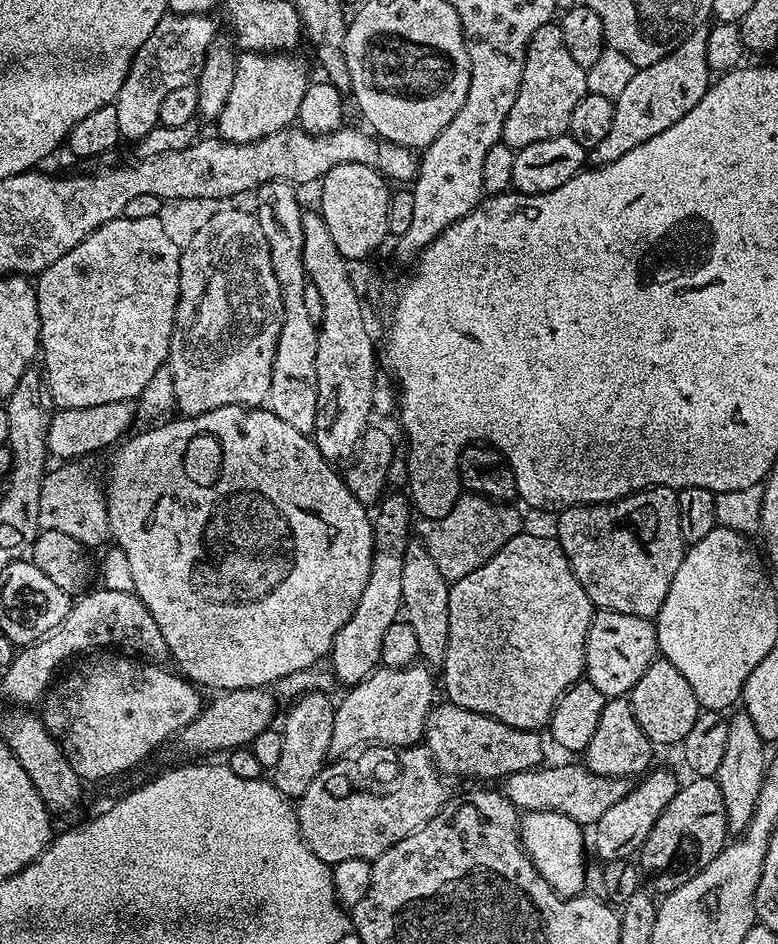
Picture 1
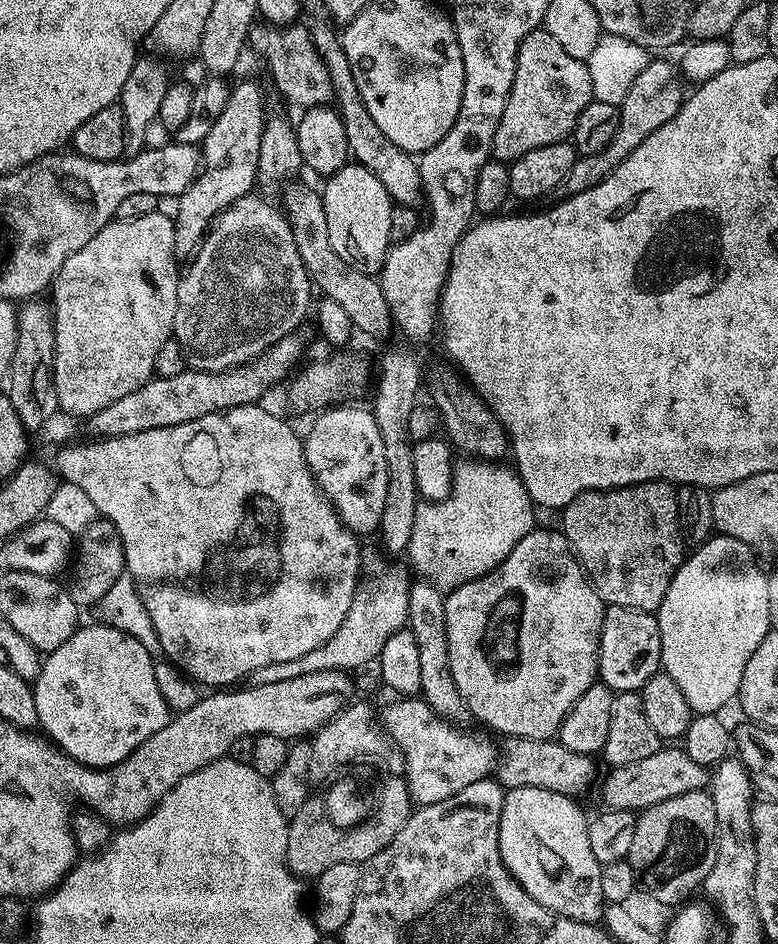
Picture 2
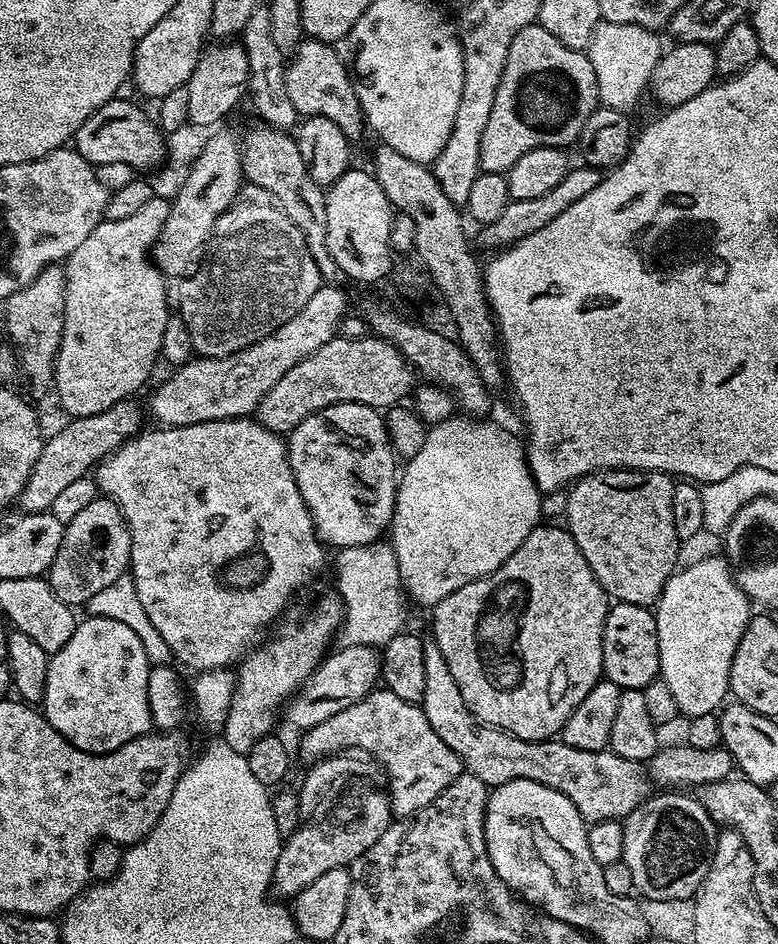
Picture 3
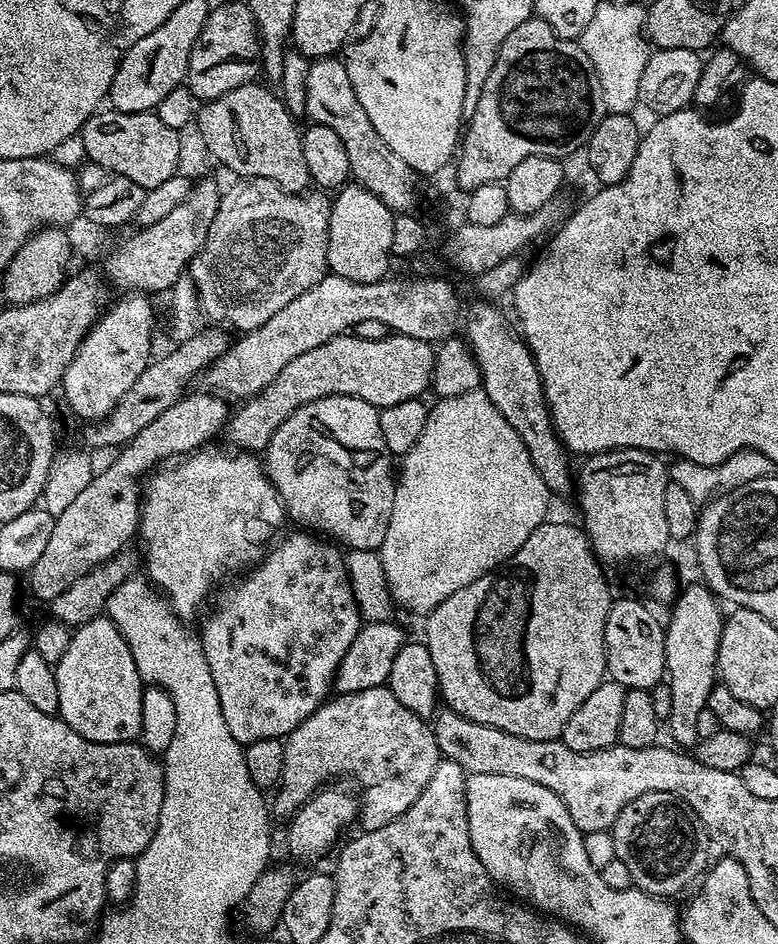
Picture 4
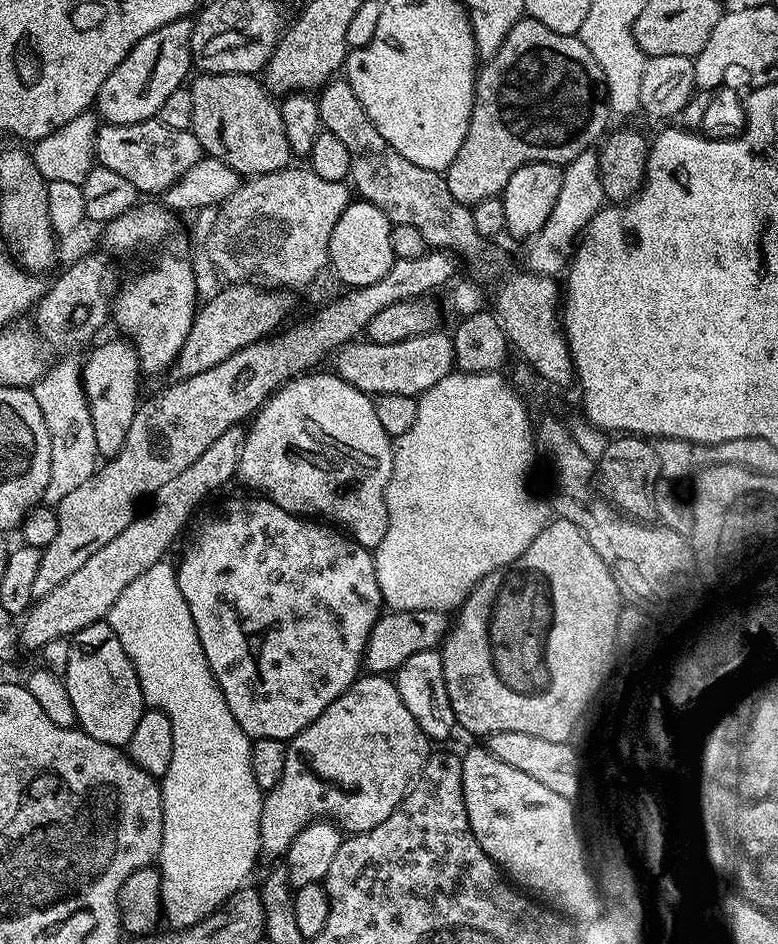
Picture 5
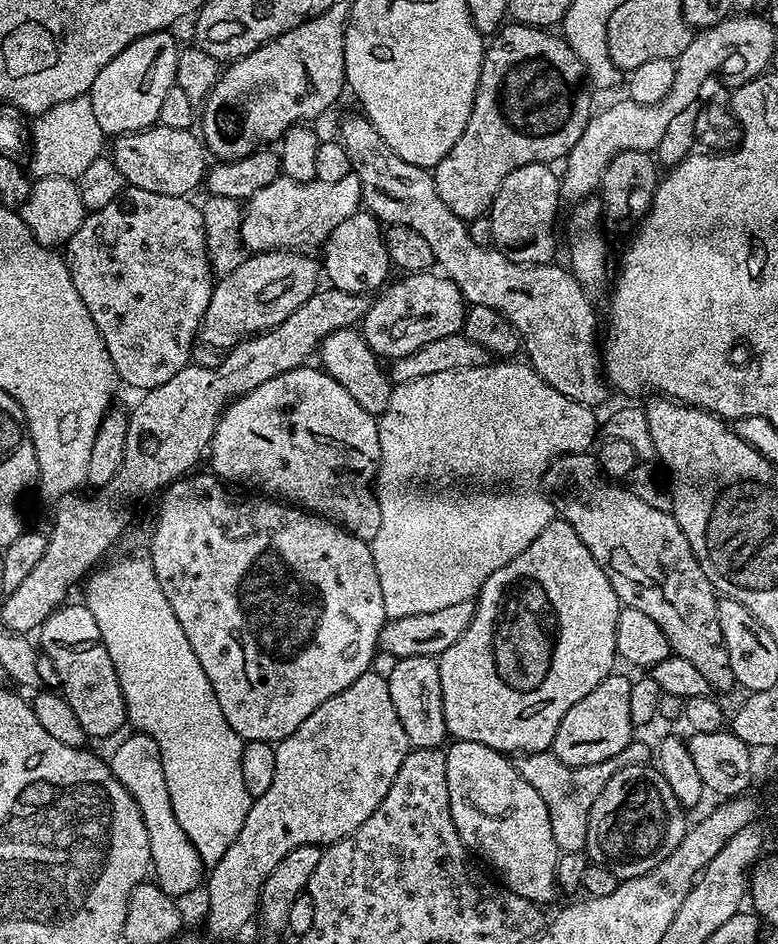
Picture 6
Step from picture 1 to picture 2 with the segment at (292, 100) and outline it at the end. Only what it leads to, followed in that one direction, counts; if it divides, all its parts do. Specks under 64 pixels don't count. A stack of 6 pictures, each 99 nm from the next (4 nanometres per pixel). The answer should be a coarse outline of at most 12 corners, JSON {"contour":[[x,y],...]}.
{"contour":[[252,80],[228,93],[178,197],[177,257],[257,183],[266,123]]}

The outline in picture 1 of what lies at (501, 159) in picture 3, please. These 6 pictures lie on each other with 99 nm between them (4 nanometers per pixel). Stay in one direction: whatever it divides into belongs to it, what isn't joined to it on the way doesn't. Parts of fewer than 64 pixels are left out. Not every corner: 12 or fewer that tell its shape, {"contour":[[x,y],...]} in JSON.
{"contour":[[559,23],[528,43],[503,143],[565,135],[588,73]]}

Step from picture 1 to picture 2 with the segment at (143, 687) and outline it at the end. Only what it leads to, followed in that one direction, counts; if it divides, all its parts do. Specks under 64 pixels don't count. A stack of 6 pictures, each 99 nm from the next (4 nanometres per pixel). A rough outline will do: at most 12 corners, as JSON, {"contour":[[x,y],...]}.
{"contour":[[103,622],[43,657],[43,735],[88,768],[169,722],[153,653]]}

